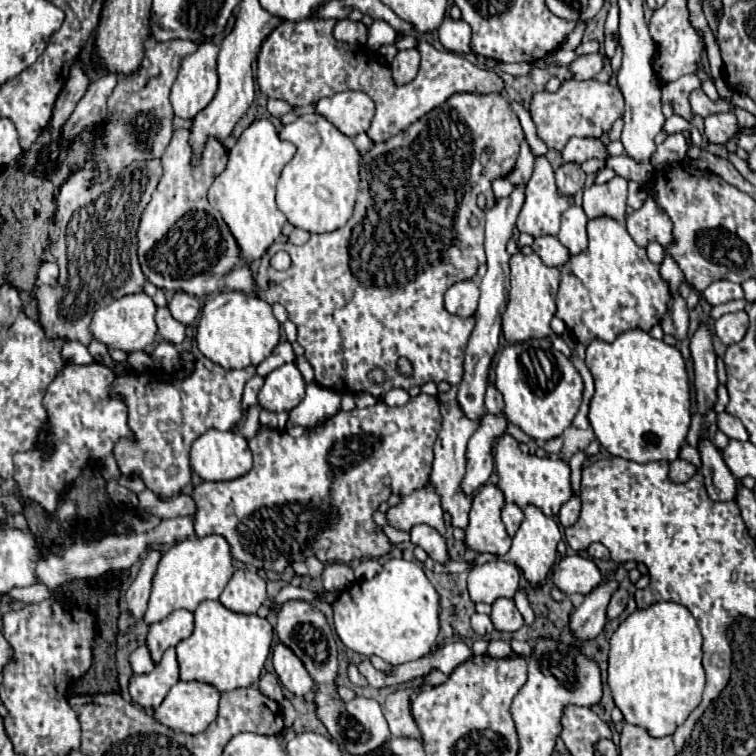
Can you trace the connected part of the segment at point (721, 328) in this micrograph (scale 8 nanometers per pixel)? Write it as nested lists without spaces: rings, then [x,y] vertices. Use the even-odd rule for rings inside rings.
[[[744,310],[734,312],[734,314],[724,314],[722,318],[716,320],[714,326],[718,338],[722,340],[722,344],[736,344],[744,338],[746,330],[748,330],[748,314]]]

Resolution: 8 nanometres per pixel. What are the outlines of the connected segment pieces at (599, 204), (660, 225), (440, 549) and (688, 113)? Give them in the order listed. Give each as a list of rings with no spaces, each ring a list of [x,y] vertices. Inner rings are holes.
[[[620,176],[606,184],[592,184],[584,188],[584,212],[588,220],[610,216],[618,222],[626,220],[626,186],[628,182]]]
[[[646,198],[644,206],[628,216],[626,228],[638,246],[646,246],[652,240],[666,246],[672,238],[670,220],[658,210],[658,206],[654,206],[654,198]]]
[[[418,524],[410,530],[410,540],[412,540],[412,544],[418,544],[420,548],[424,548],[432,560],[436,560],[440,564],[446,564],[450,560],[446,536],[440,534],[436,528],[426,526],[426,524]]]
[[[694,74],[682,76],[662,88],[662,104],[670,104],[674,114],[678,114],[690,122],[694,118],[694,112],[690,108],[690,94],[692,94],[692,90],[696,90],[700,86],[702,86],[702,82],[698,76],[694,76]]]

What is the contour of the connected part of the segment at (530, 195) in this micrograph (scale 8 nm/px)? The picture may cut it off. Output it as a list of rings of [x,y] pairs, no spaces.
[[[544,156],[536,158],[534,174],[526,186],[526,202],[518,216],[518,230],[534,238],[560,230],[560,216],[572,204],[572,198],[558,196],[554,184],[554,170]]]

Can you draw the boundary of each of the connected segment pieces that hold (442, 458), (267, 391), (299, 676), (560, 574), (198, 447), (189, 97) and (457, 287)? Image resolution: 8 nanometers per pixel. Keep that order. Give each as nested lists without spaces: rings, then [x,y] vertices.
[[[452,386],[448,392],[438,394],[440,412],[442,412],[442,430],[440,430],[440,434],[436,438],[436,444],[434,444],[434,468],[432,468],[428,484],[434,486],[438,490],[438,494],[442,496],[442,508],[446,512],[450,512],[452,526],[466,530],[472,498],[462,494],[458,490],[458,486],[460,486],[460,480],[462,480],[462,474],[464,474],[464,468],[466,468],[466,446],[468,446],[470,436],[480,428],[480,418],[472,420],[462,412],[460,404],[456,402],[456,392],[458,392],[456,386]]]
[[[284,364],[266,376],[264,388],[258,394],[258,404],[270,412],[292,410],[302,402],[306,394],[306,382],[298,366]]]
[[[276,644],[272,662],[274,662],[274,670],[276,670],[282,686],[286,690],[290,690],[294,696],[304,696],[306,692],[312,690],[314,682],[312,682],[310,674],[306,674],[306,668],[302,666],[302,662],[298,662],[298,658],[294,656],[294,652],[288,646]]]
[[[574,554],[574,556],[564,556],[558,564],[554,564],[552,582],[566,596],[588,594],[602,582],[602,576],[598,566],[590,558]]]
[[[212,428],[192,444],[190,464],[202,480],[236,480],[252,468],[252,454],[242,434]]]
[[[206,42],[200,44],[194,54],[182,60],[178,78],[170,92],[170,102],[174,106],[176,116],[192,120],[214,98],[218,88],[216,74],[218,52],[220,46]]]
[[[456,282],[444,294],[444,308],[454,316],[470,318],[478,308],[478,298],[480,292],[476,282]]]

